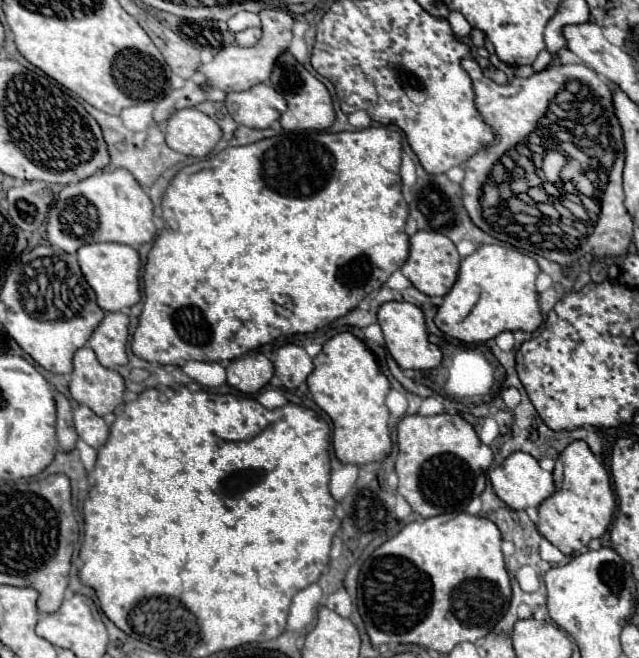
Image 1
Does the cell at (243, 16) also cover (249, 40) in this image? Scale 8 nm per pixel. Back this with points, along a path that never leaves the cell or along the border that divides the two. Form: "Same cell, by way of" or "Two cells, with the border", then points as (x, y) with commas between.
Two cells, with the border (233, 36), (236, 33), (245, 31), (249, 28), (261, 28)

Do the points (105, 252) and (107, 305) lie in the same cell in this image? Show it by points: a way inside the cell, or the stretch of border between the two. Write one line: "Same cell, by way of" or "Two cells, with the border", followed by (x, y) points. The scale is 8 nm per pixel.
Same cell, by way of (112, 254)

